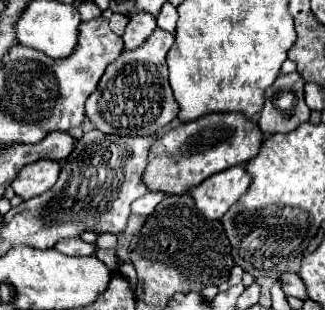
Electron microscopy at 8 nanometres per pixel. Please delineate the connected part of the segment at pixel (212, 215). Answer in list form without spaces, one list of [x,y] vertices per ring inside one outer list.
[[[241,165],[229,167],[213,177],[207,177],[201,185],[191,189],[191,197],[209,219],[221,219],[225,211],[249,189],[251,177]]]

